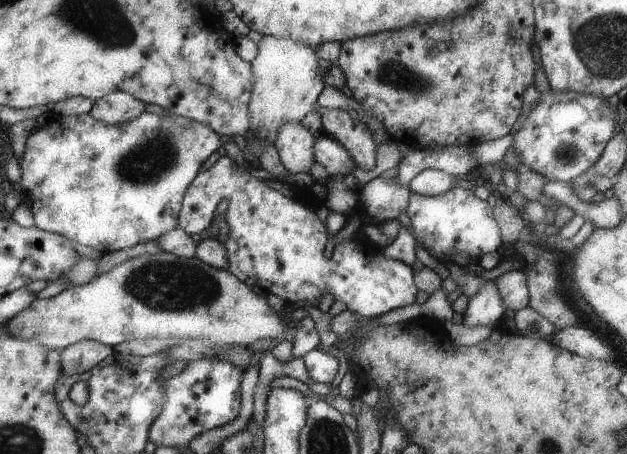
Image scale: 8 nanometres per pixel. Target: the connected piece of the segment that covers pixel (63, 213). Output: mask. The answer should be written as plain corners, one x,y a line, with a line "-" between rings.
142,112
135,120
127,121
126,124
112,125
96,119
91,113
79,116
56,115
52,121
41,128
35,128
28,138
25,150
21,155
21,166
23,178
20,189
33,202
38,227
43,230
59,233
78,241
88,247
98,249
102,254
112,253
124,248
131,248
133,245
141,244
150,240
157,240
161,235
179,227
179,213
183,207
183,197
187,193
192,180
199,175
202,163
222,146
218,139
218,132
211,126
199,121
185,118
184,116
160,116
151,112

